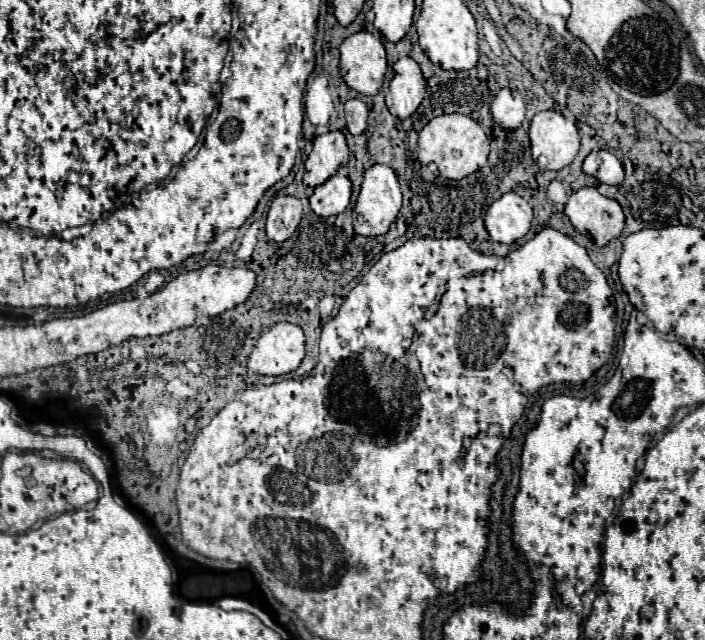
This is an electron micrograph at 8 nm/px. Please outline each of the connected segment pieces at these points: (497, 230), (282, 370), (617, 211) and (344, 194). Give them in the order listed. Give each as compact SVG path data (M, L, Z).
M505 193L485 213L485 227L493 241L515 243L525 237L533 221L531 205L517 193Z
M277 323L257 339L247 361L247 369L257 375L285 375L295 371L303 357L303 329L293 323Z
M595 187L575 191L565 205L565 215L597 247L605 247L611 239L619 237L625 223L621 205L615 199L603 197Z
M333 175L321 187L315 187L313 197L309 199L311 209L319 217L331 217L343 213L351 203L351 181L347 175Z

